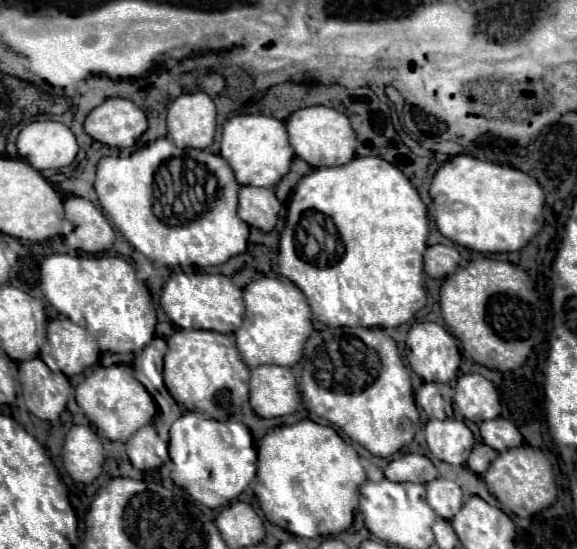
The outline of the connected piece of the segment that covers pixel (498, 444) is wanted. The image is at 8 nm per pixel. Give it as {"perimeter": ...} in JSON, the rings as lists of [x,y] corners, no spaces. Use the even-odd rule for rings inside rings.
{"perimeter":[[[503,417],[483,421],[479,425],[479,433],[483,437],[483,443],[493,447],[495,451],[505,451],[505,449],[511,449],[511,447],[519,447],[523,443],[519,429]]]}

